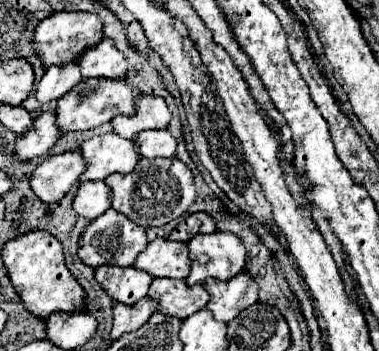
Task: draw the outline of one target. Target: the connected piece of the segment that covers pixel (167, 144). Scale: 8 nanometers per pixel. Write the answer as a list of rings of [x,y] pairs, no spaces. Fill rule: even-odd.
[[[140,131],[134,137],[136,151],[142,157],[156,159],[156,157],[174,157],[176,151],[176,139],[170,135],[170,131]]]

